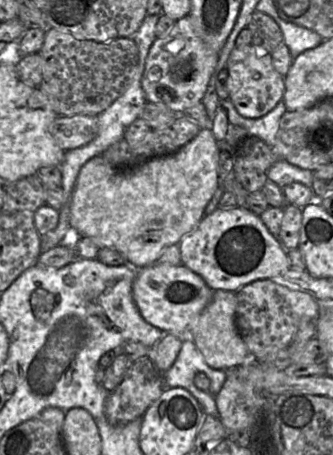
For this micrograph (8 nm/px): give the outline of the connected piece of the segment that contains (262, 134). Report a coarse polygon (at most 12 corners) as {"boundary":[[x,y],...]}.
{"boundary":[[220,100],[231,125],[248,136],[274,144],[280,118],[281,100],[260,118],[245,118],[230,100]]}

